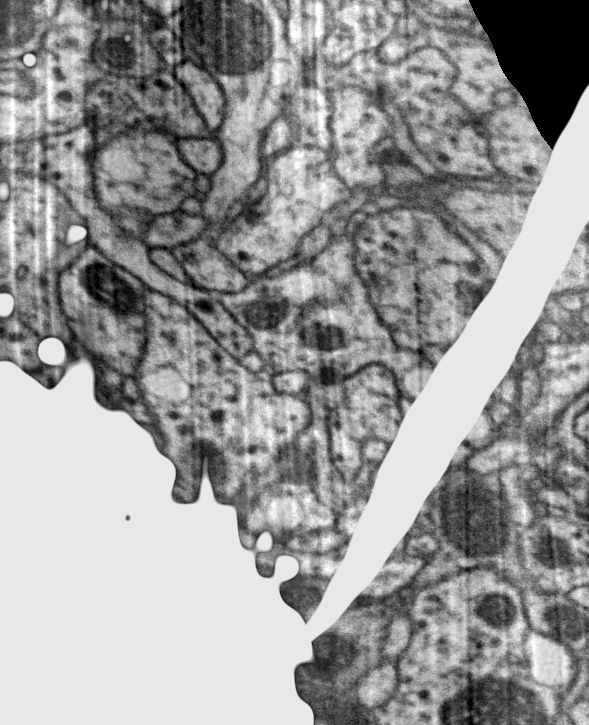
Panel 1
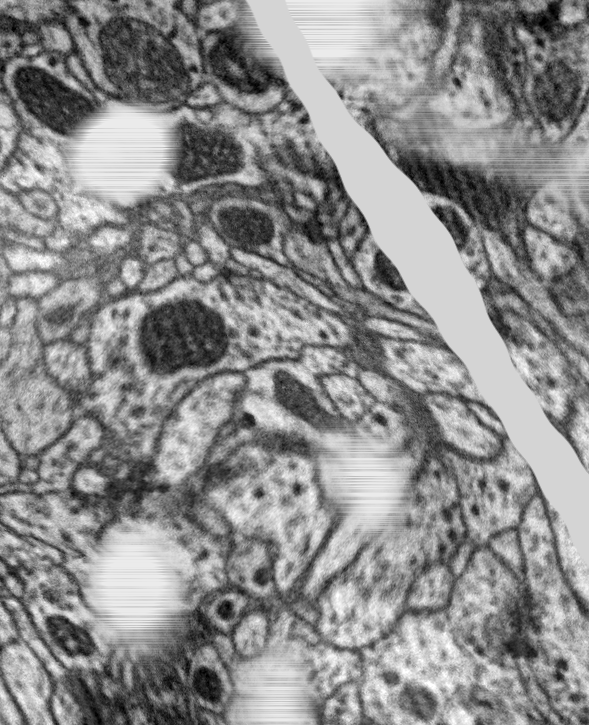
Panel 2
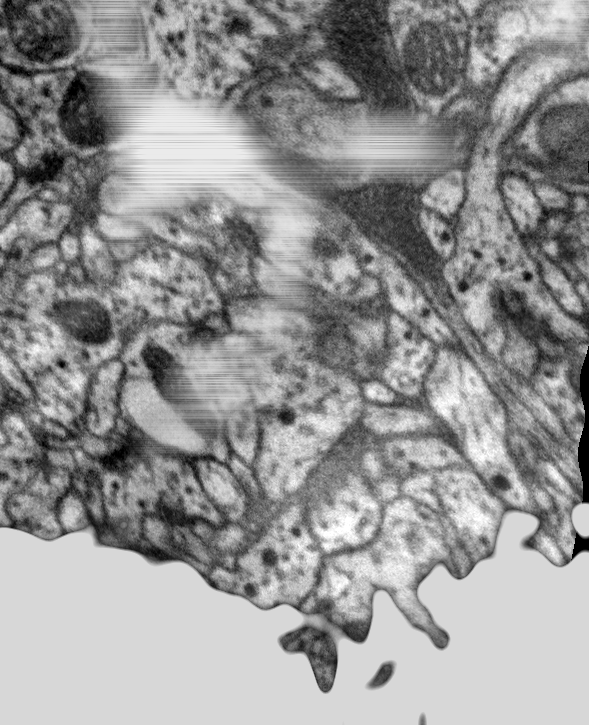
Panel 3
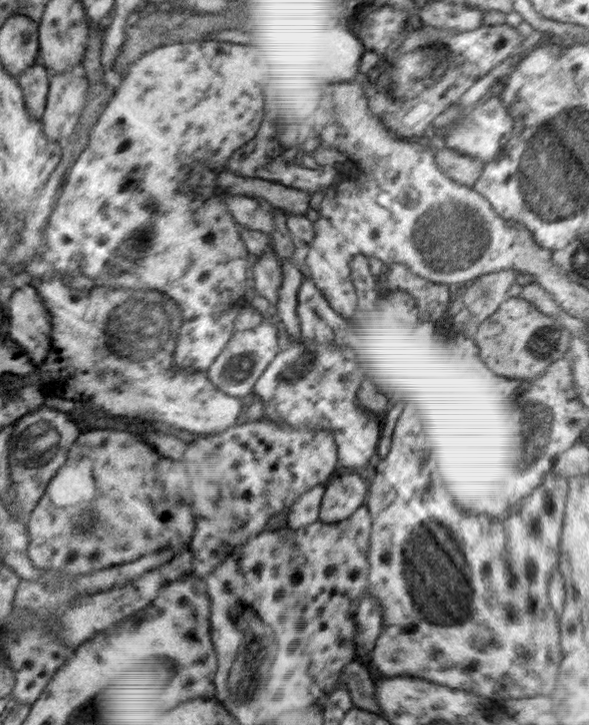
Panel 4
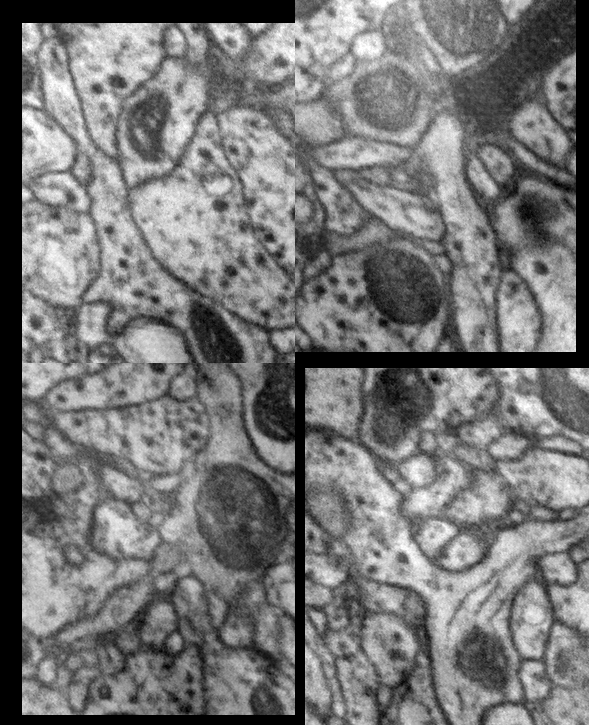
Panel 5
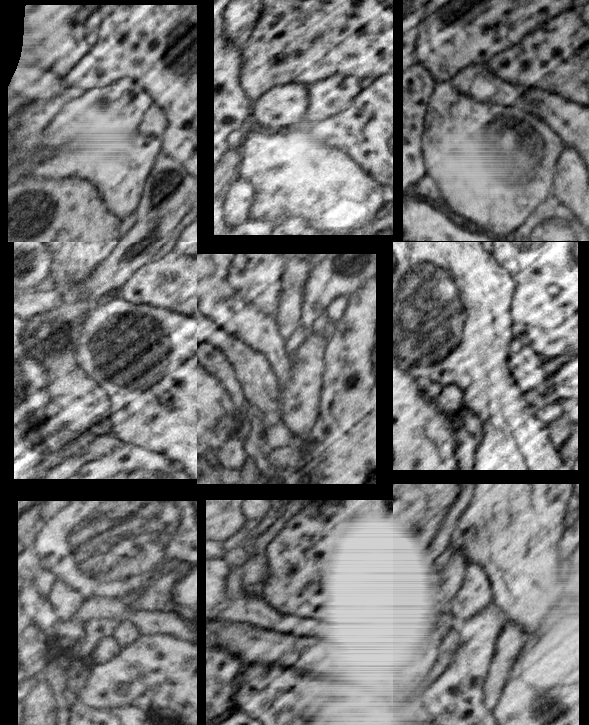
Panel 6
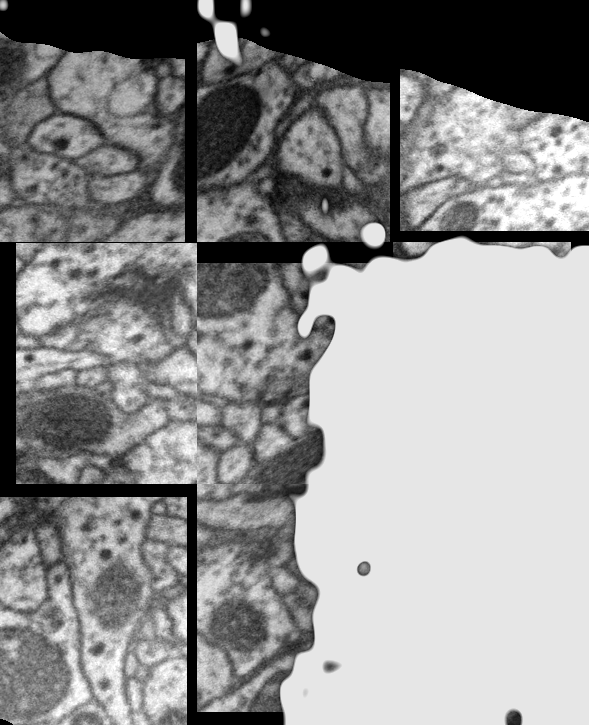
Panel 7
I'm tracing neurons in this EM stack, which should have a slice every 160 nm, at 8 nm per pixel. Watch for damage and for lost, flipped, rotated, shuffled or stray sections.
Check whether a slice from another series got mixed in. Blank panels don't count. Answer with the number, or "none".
none

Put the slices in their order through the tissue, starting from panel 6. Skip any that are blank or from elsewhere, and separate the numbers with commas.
6, 4, 7, 5, 1, 3, 2

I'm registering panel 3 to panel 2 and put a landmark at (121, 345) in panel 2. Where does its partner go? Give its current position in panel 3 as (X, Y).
(16, 320)

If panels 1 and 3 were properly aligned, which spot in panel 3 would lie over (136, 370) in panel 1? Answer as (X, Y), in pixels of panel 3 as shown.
(355, 433)

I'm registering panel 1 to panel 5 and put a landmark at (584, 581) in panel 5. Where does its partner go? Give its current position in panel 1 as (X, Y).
(184, 158)

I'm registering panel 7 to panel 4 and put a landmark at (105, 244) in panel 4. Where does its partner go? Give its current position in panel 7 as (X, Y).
(227, 236)

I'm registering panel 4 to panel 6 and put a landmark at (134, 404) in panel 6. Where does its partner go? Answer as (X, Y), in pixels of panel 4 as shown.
(430, 180)

